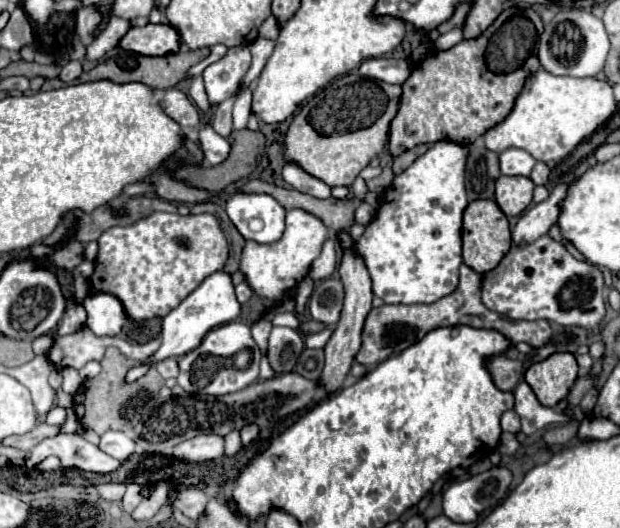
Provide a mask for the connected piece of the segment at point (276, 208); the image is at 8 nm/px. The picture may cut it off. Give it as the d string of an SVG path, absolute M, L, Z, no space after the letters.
M235 193L227 199L227 215L249 241L275 243L285 229L285 209L263 193Z

